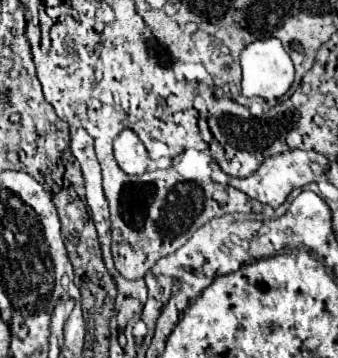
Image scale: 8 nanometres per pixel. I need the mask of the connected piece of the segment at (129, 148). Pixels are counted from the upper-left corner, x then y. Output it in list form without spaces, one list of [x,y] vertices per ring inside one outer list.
[[[122,130],[120,136],[114,140],[114,156],[124,172],[128,174],[146,172],[148,152],[132,130]]]

